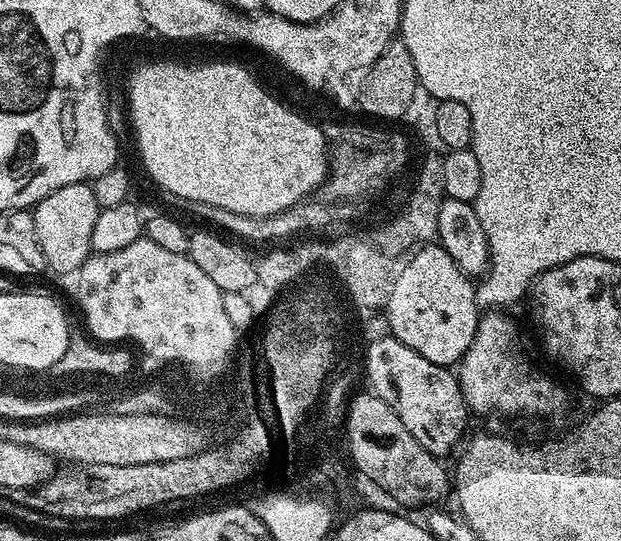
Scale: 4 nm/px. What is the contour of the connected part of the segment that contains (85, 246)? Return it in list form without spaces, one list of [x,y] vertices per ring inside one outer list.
[[[87,182],[61,186],[35,205],[31,217],[36,230],[37,246],[41,246],[41,254],[50,271],[78,273],[79,267],[92,255],[93,225],[100,211],[94,187]]]

